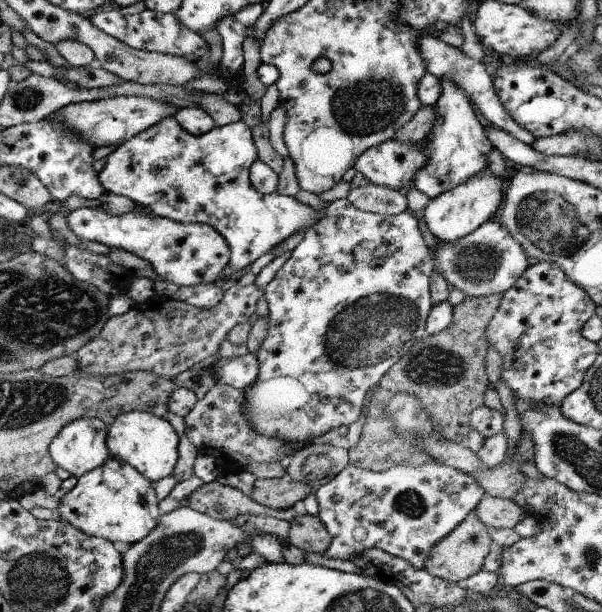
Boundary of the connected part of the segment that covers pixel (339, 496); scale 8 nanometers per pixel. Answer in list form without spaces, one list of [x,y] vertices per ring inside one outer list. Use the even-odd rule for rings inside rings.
[[[423,463],[419,467],[409,467],[405,465],[395,465],[393,468],[384,471],[370,471],[367,469],[360,469],[353,465],[345,465],[345,468],[338,472],[329,482],[319,486],[314,492],[316,496],[316,503],[318,504],[318,513],[315,515],[318,517],[321,523],[324,524],[326,531],[330,536],[330,543],[327,550],[322,554],[327,558],[339,558],[339,560],[350,560],[353,555],[368,548],[381,549],[383,552],[390,555],[402,558],[407,562],[410,562],[413,567],[421,569],[424,563],[425,557],[431,550],[432,546],[440,541],[445,535],[451,532],[452,528],[455,528],[457,524],[461,522],[471,511],[474,510],[475,505],[482,499],[484,490],[470,477],[468,474],[459,472],[457,469],[451,468],[443,463]]]

